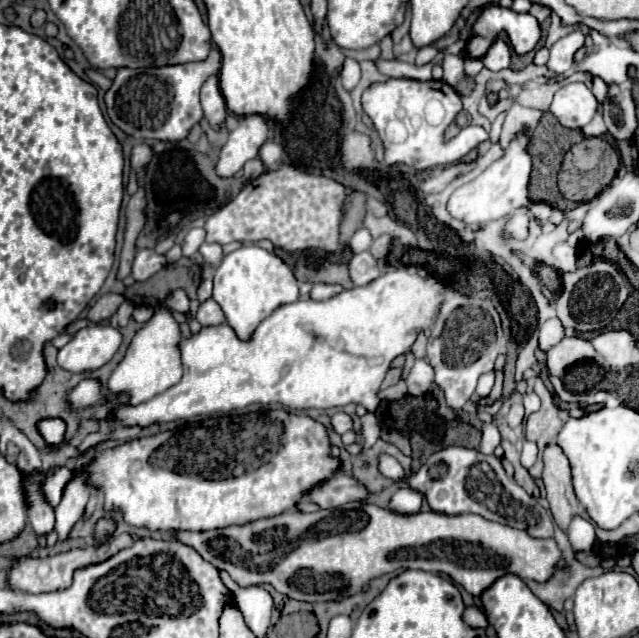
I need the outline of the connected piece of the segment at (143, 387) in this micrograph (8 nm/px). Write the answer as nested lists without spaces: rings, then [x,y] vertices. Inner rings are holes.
[[[156,309],[154,317],[136,333],[124,361],[114,369],[112,377],[108,379],[106,383],[108,391],[128,393],[130,403],[138,405],[138,403],[148,401],[150,397],[156,397],[168,387],[176,385],[182,377],[182,361],[180,361],[180,351],[178,351],[180,339],[182,339],[182,333],[180,329],[176,329],[176,319],[164,309]]]

